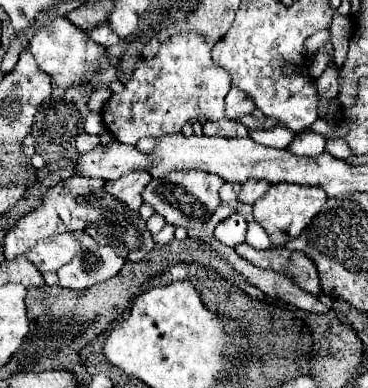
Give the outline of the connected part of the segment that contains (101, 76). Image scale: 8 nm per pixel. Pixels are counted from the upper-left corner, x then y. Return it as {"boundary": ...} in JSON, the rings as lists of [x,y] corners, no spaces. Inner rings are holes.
{"boundary":[[[57,17],[47,27],[39,29],[33,35],[29,43],[29,51],[33,53],[39,67],[51,77],[55,87],[71,87],[75,83],[89,83],[91,87],[109,85],[111,81],[117,79],[119,61],[109,59],[107,53],[101,53],[95,45],[97,43],[85,31],[79,31],[65,17]]]}

